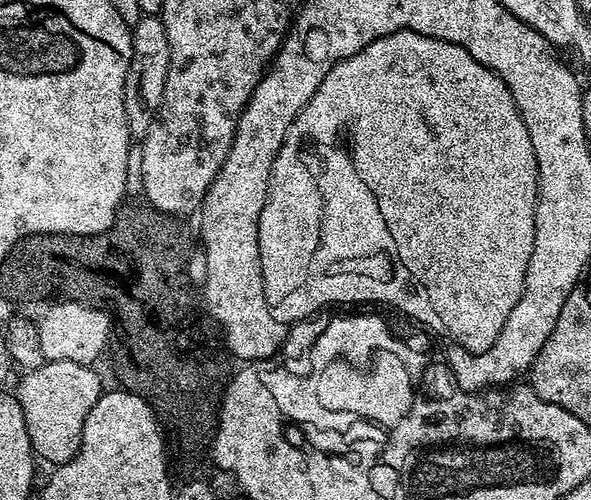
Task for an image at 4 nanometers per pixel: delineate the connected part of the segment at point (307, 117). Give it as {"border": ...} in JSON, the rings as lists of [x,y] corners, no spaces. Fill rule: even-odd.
{"border":[[[402,31],[386,34],[370,46],[358,50],[356,56],[339,60],[322,78],[322,86],[310,98],[310,102],[296,116],[290,126],[286,138],[280,147],[281,153],[288,152],[288,167],[285,172],[273,173],[270,180],[274,188],[284,188],[288,178],[296,178],[296,212],[312,214],[312,232],[316,228],[324,228],[326,216],[324,208],[320,208],[320,160],[328,160],[328,164],[341,164],[352,160],[352,152],[364,180],[372,185],[387,210],[386,222],[392,228],[394,239],[400,245],[400,257],[410,272],[416,272],[424,284],[428,284],[428,292],[432,292],[432,304],[436,304],[436,312],[444,316],[444,324],[452,328],[452,342],[461,344],[465,352],[485,352],[498,342],[498,334],[502,334],[502,326],[506,326],[506,318],[510,318],[510,310],[518,306],[518,298],[524,293],[526,270],[530,262],[530,254],[534,250],[534,230],[536,229],[536,159],[534,145],[530,143],[530,134],[526,130],[526,122],[522,122],[518,106],[506,86],[506,82],[496,72],[491,72],[482,62],[478,62],[471,54],[454,42],[439,40],[426,34]]]}

